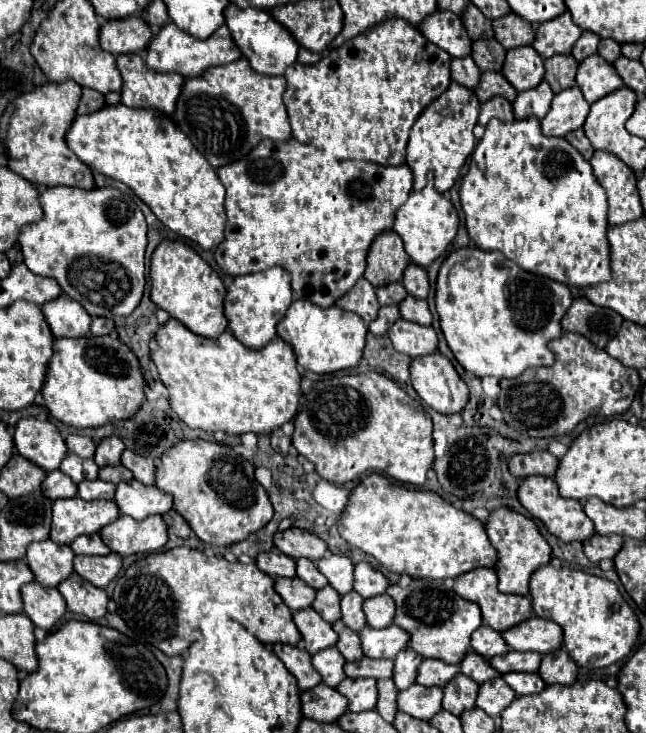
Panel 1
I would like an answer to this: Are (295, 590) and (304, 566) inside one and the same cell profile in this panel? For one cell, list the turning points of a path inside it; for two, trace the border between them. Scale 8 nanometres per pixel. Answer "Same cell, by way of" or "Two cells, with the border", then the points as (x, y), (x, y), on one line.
Two cells, with the border (296, 576), (299, 579), (301, 579), (302, 582), (307, 583), (309, 587), (312, 587), (316, 590)

